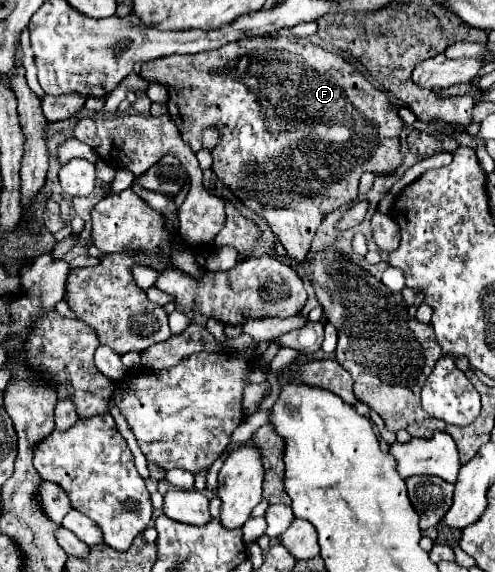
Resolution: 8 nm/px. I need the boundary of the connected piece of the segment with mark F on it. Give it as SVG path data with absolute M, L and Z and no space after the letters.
M246 36L242 40L230 42L218 50L208 50L208 52L200 52L200 54L188 54L188 56L164 56L158 60L148 60L144 62L140 76L144 76L146 80L152 82L160 82L162 86L168 88L170 92L170 100L168 100L168 114L174 120L174 124L180 130L180 136L184 142L190 144L190 148L194 152L198 152L202 148L202 134L208 128L218 130L220 134L220 142L216 144L216 148L212 148L212 170L214 174L224 182L224 186L228 186L234 196L238 200L242 200L248 208L252 208L254 212L262 214L268 224L272 226L272 230L278 234L282 246L288 250L288 256L292 256L294 260L304 260L308 250L310 250L310 242L314 232L320 226L320 218L332 210L336 210L338 206L342 206L344 202L350 202L358 196L358 182L360 176L364 172L392 172L400 162L402 162L402 154L398 150L398 140L400 140L400 132L404 122L398 118L396 114L396 106L390 104L386 92L382 92L380 88L376 88L374 84L370 84L352 64L348 64L340 54L324 50L316 44L312 44L306 38L274 38L274 36Z

